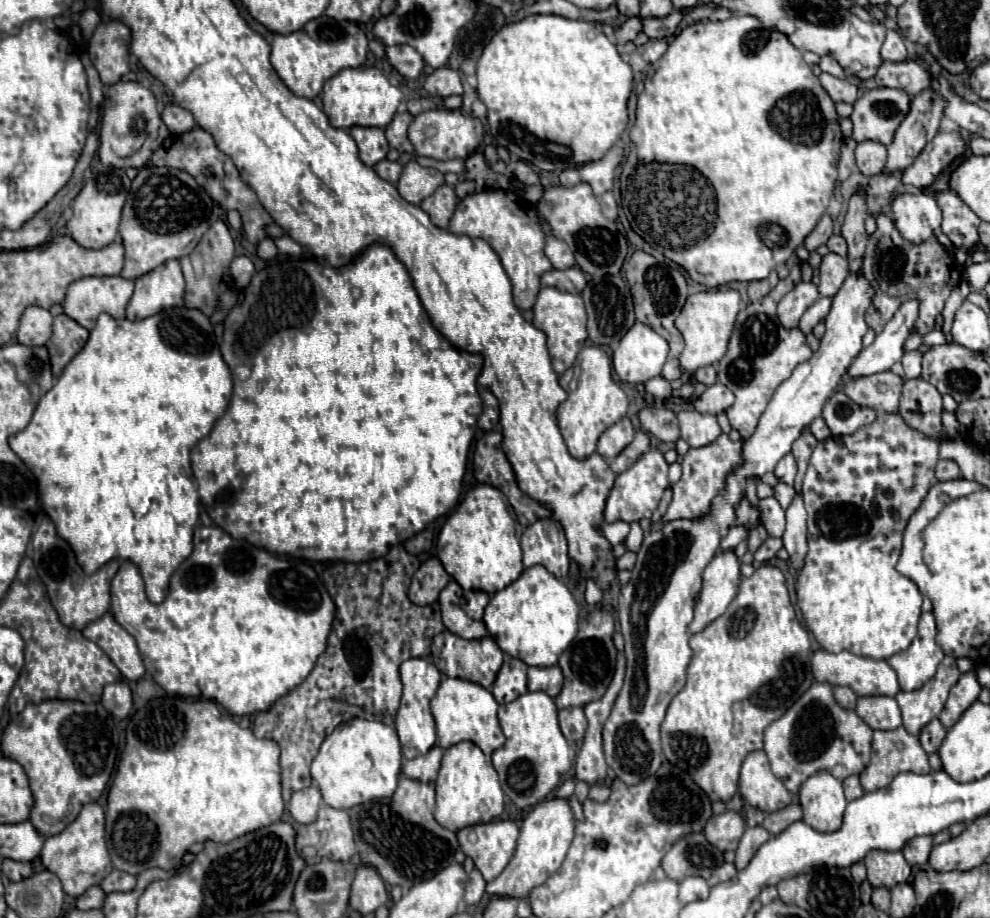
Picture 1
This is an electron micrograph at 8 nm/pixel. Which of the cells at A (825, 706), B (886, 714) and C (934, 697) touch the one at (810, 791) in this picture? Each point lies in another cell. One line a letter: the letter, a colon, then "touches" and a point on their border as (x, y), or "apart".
A: touches (814, 774)
B: apart
C: apart

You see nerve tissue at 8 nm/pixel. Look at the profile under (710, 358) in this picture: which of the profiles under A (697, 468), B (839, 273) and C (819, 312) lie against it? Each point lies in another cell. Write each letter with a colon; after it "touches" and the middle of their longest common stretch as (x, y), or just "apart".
A: apart
B: apart
C: apart

